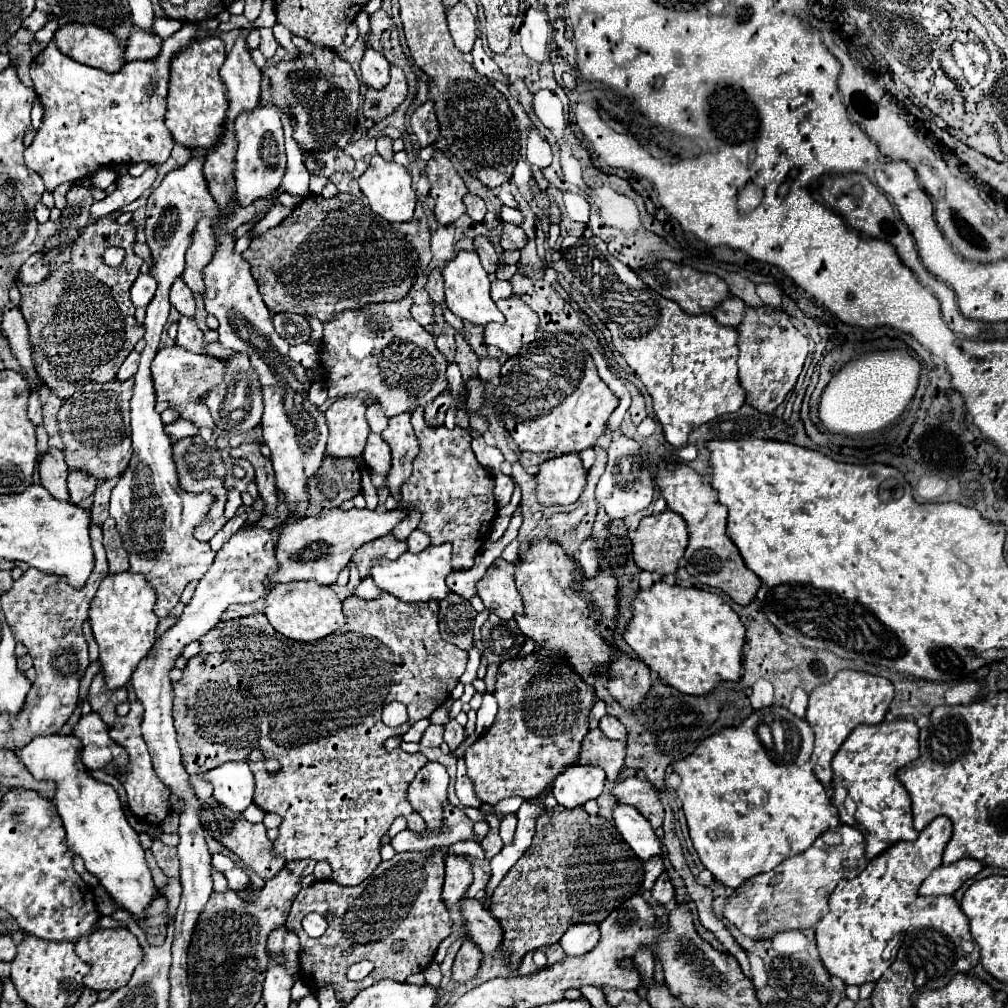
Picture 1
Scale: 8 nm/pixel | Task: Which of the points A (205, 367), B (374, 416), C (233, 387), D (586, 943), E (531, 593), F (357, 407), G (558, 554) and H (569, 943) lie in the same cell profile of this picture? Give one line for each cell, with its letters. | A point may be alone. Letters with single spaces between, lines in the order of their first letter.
A
B
C
D H
E G
F

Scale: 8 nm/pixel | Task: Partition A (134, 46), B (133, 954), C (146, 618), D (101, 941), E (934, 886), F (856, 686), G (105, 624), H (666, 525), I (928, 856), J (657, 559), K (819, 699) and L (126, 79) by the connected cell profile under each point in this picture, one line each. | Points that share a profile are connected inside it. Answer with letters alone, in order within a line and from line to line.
A
B D
C G
E
F K
H J
I
L

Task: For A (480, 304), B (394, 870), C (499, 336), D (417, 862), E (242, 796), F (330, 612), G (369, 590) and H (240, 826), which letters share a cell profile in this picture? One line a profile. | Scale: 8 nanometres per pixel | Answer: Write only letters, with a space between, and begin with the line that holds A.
A
B D
C
E
F
G
H

